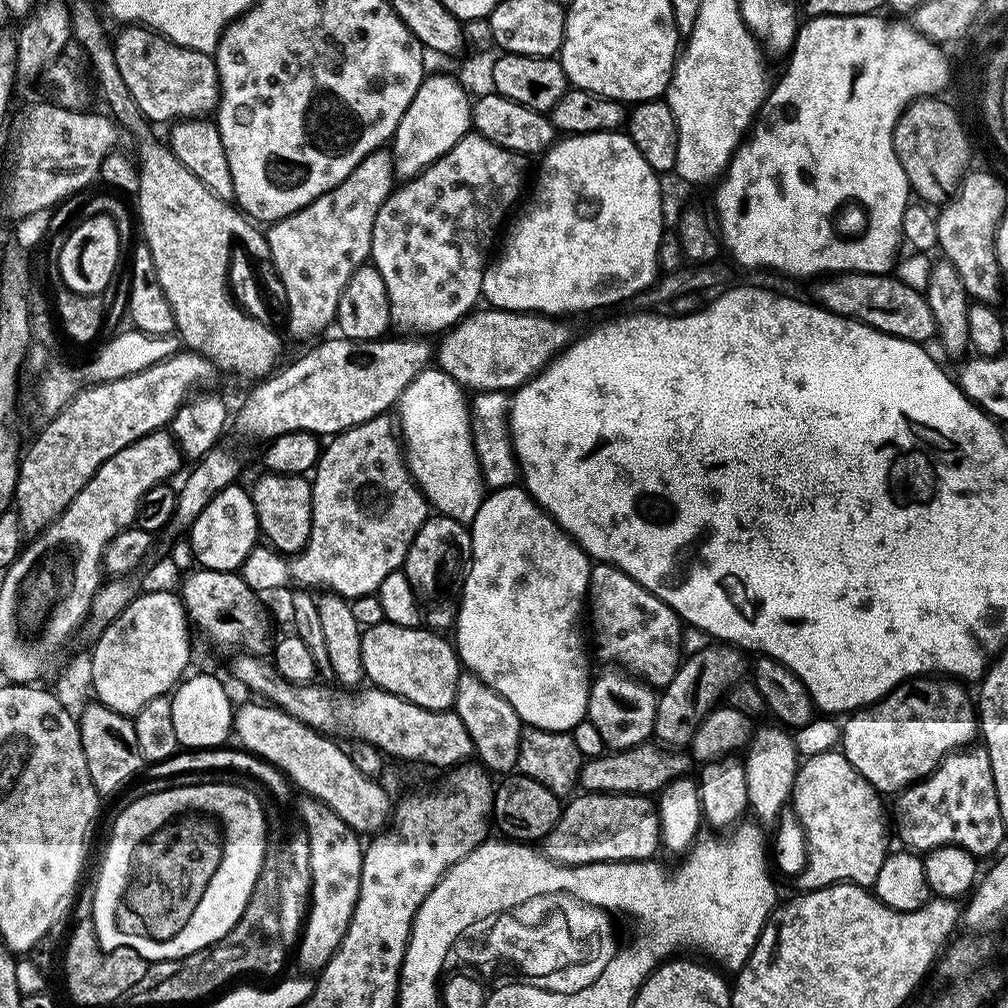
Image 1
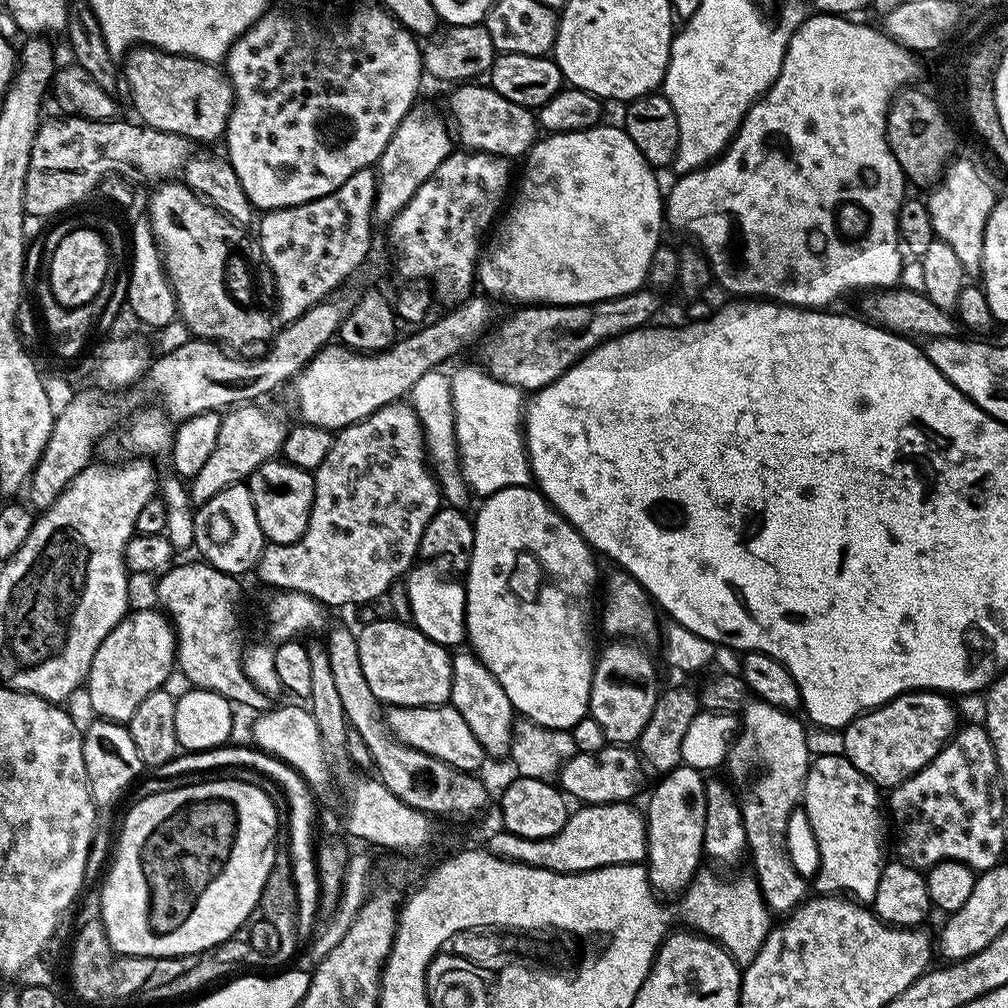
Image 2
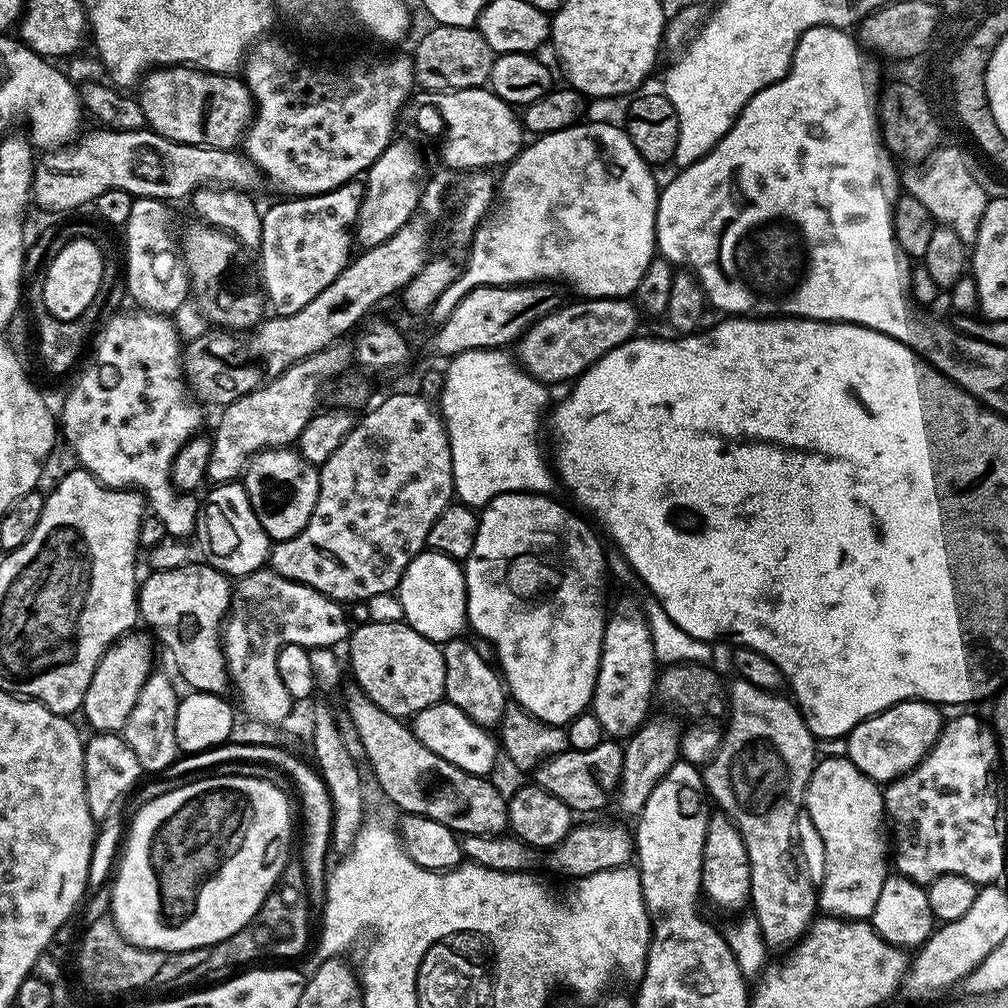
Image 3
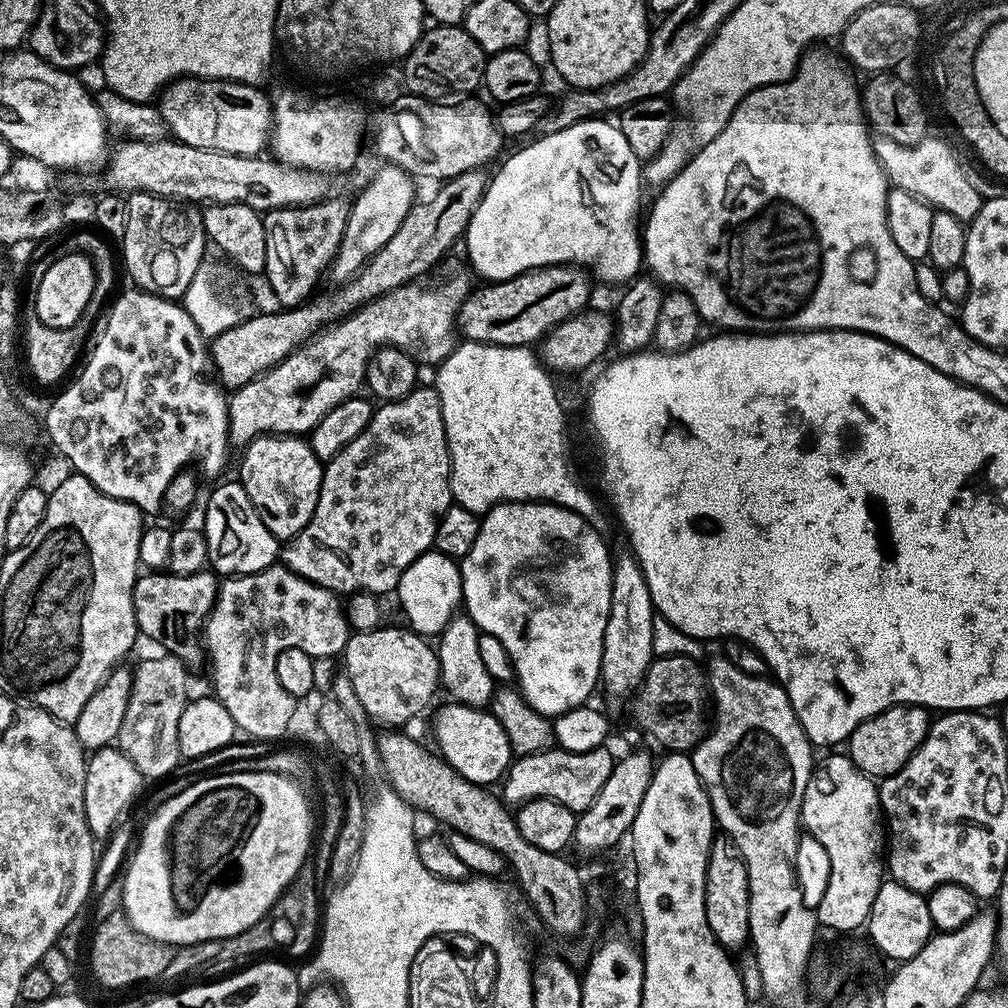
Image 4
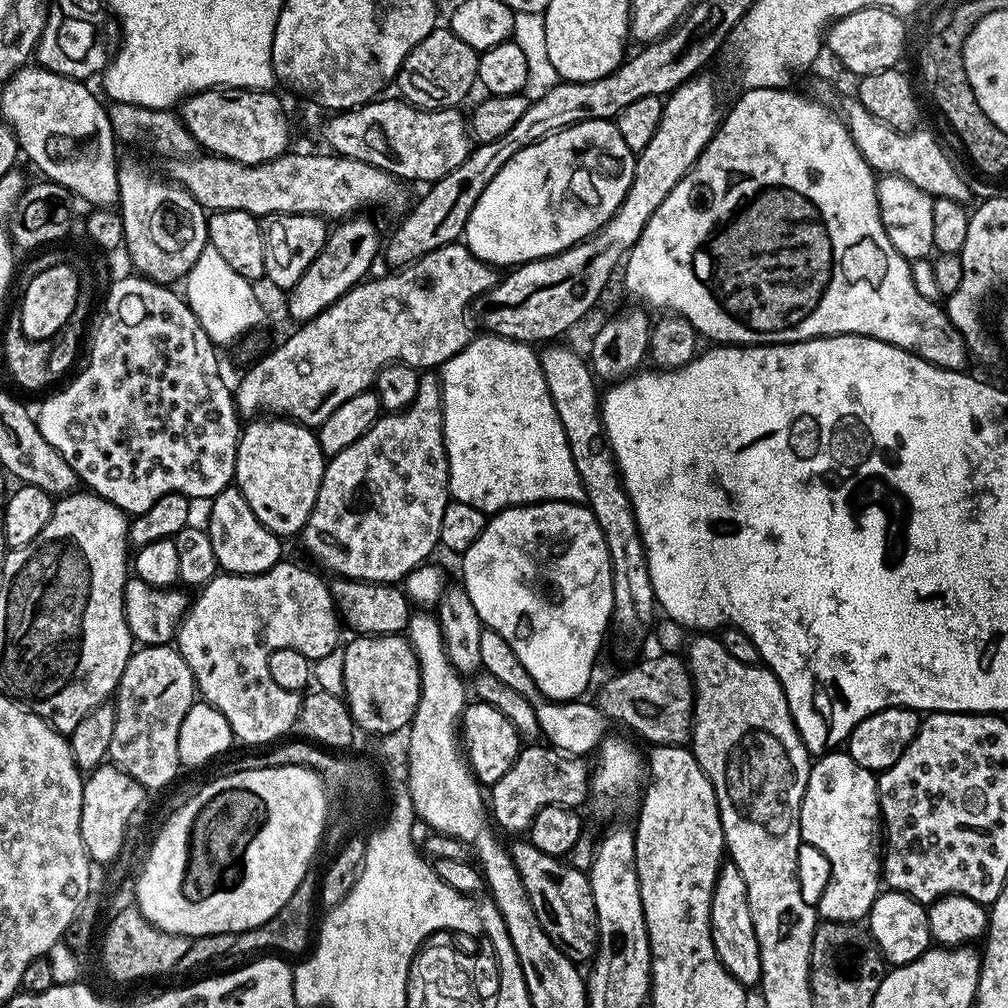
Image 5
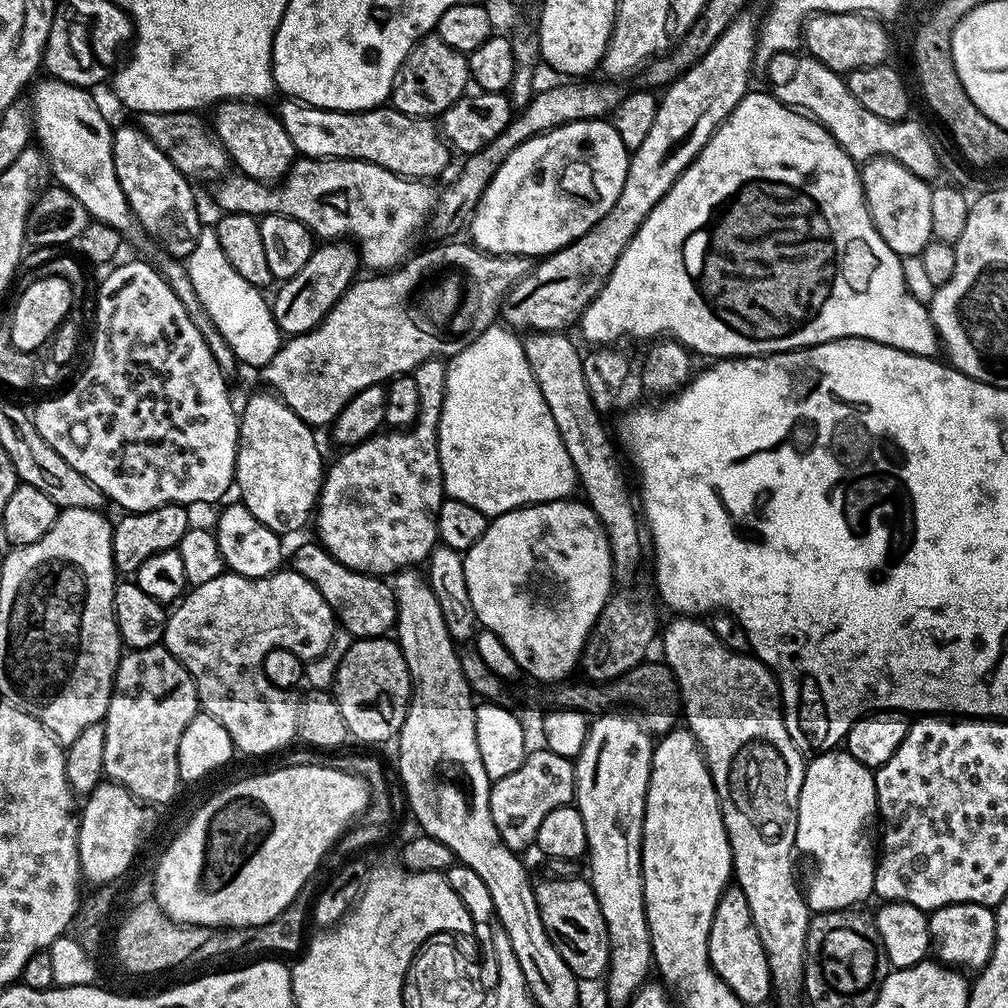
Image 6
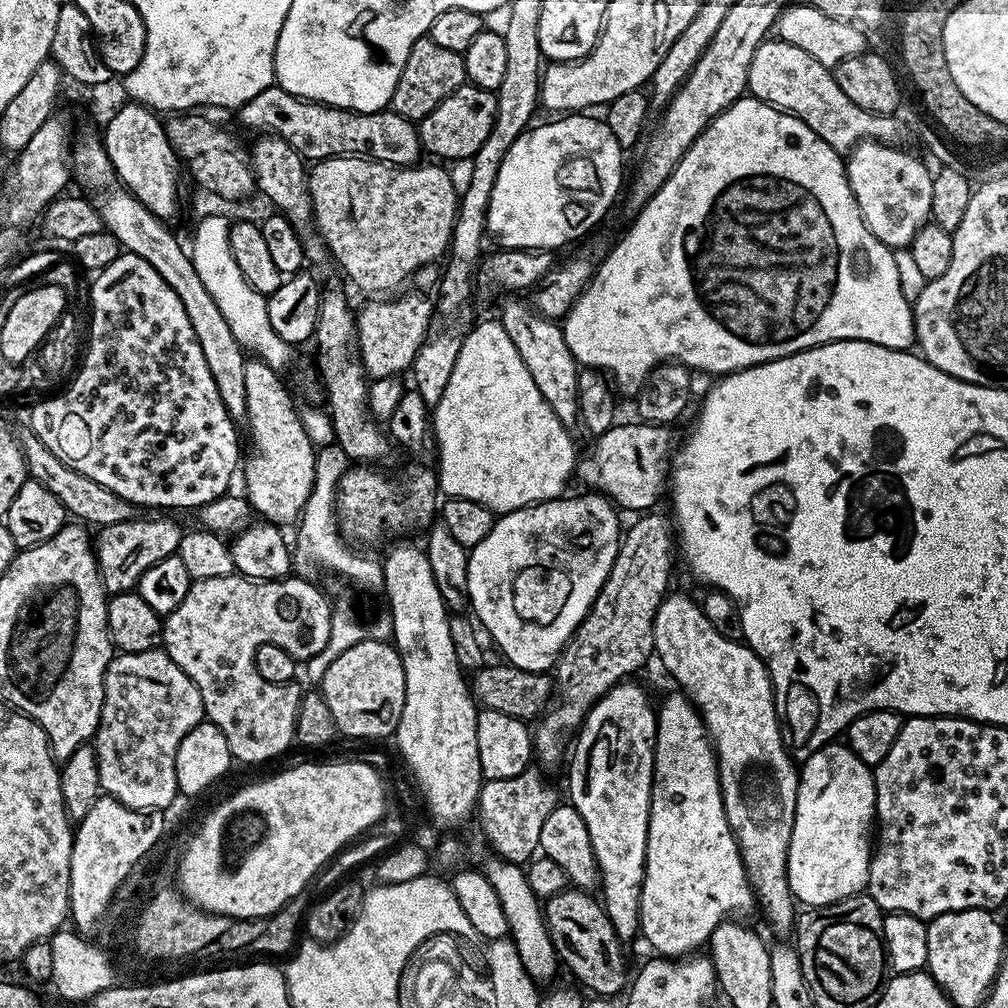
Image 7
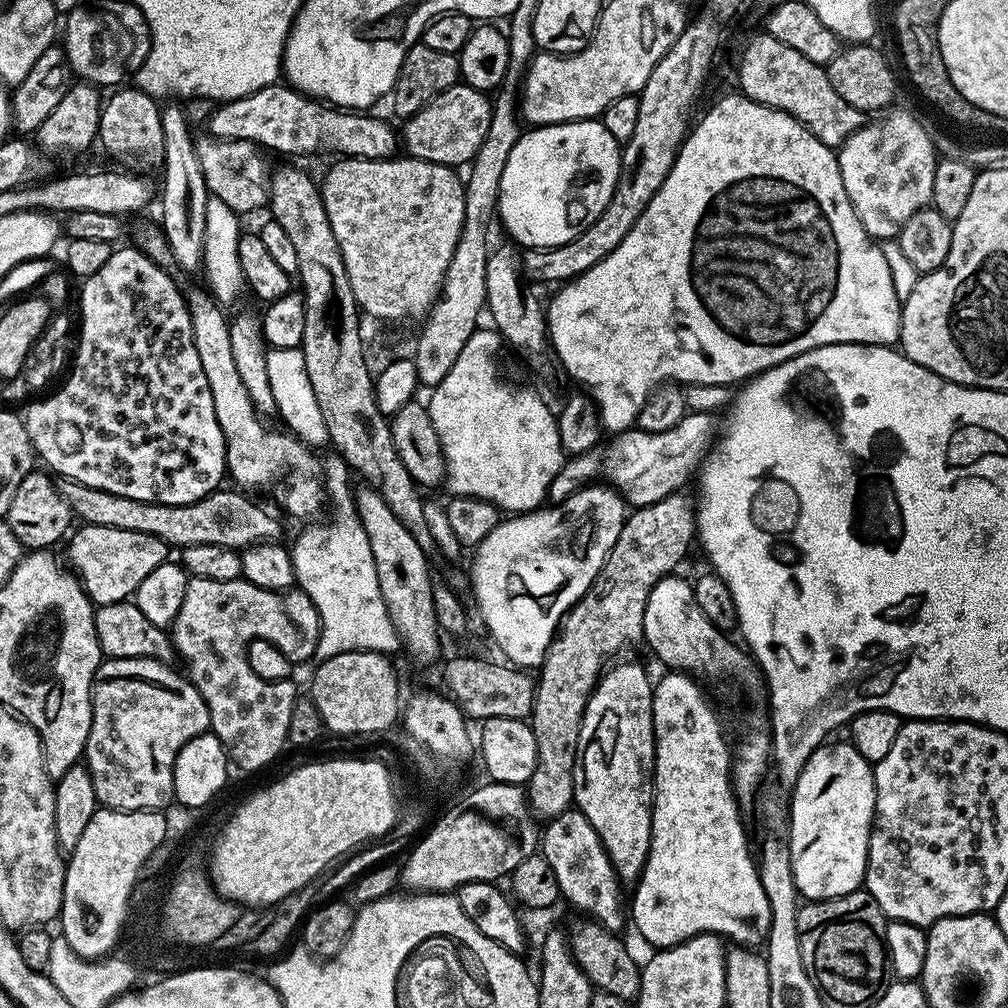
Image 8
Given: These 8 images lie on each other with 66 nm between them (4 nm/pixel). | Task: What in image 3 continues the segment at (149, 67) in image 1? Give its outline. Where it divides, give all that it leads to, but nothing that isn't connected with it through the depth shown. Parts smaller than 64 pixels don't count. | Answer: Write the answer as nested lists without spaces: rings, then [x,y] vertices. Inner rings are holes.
[[[186,64],[153,68],[139,85],[138,99],[152,131],[174,142],[205,144],[207,148],[235,149],[254,115],[252,95],[239,75],[205,72]]]

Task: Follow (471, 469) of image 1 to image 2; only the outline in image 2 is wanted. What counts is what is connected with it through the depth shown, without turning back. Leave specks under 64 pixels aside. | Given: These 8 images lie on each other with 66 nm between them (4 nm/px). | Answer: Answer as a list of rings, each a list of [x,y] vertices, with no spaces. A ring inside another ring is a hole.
[[[443,371],[427,372],[414,382],[410,393],[410,403],[413,410],[418,414],[420,424],[424,428],[424,447],[428,454],[431,467],[434,469],[434,475],[440,481],[440,490],[443,499],[452,506],[467,505],[470,489],[464,482],[464,476],[460,472],[460,458],[456,450],[456,431],[454,430],[454,402],[452,401],[452,382],[447,375],[443,376]]]

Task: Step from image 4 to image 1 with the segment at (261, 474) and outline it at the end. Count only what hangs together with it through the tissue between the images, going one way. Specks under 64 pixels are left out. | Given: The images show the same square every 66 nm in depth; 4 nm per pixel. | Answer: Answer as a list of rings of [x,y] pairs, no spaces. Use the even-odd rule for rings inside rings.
[[[265,471],[263,475],[250,488],[263,539],[265,536],[268,539],[265,541],[281,554],[301,552],[308,544],[314,523],[313,485],[307,475],[291,476],[270,471]]]

